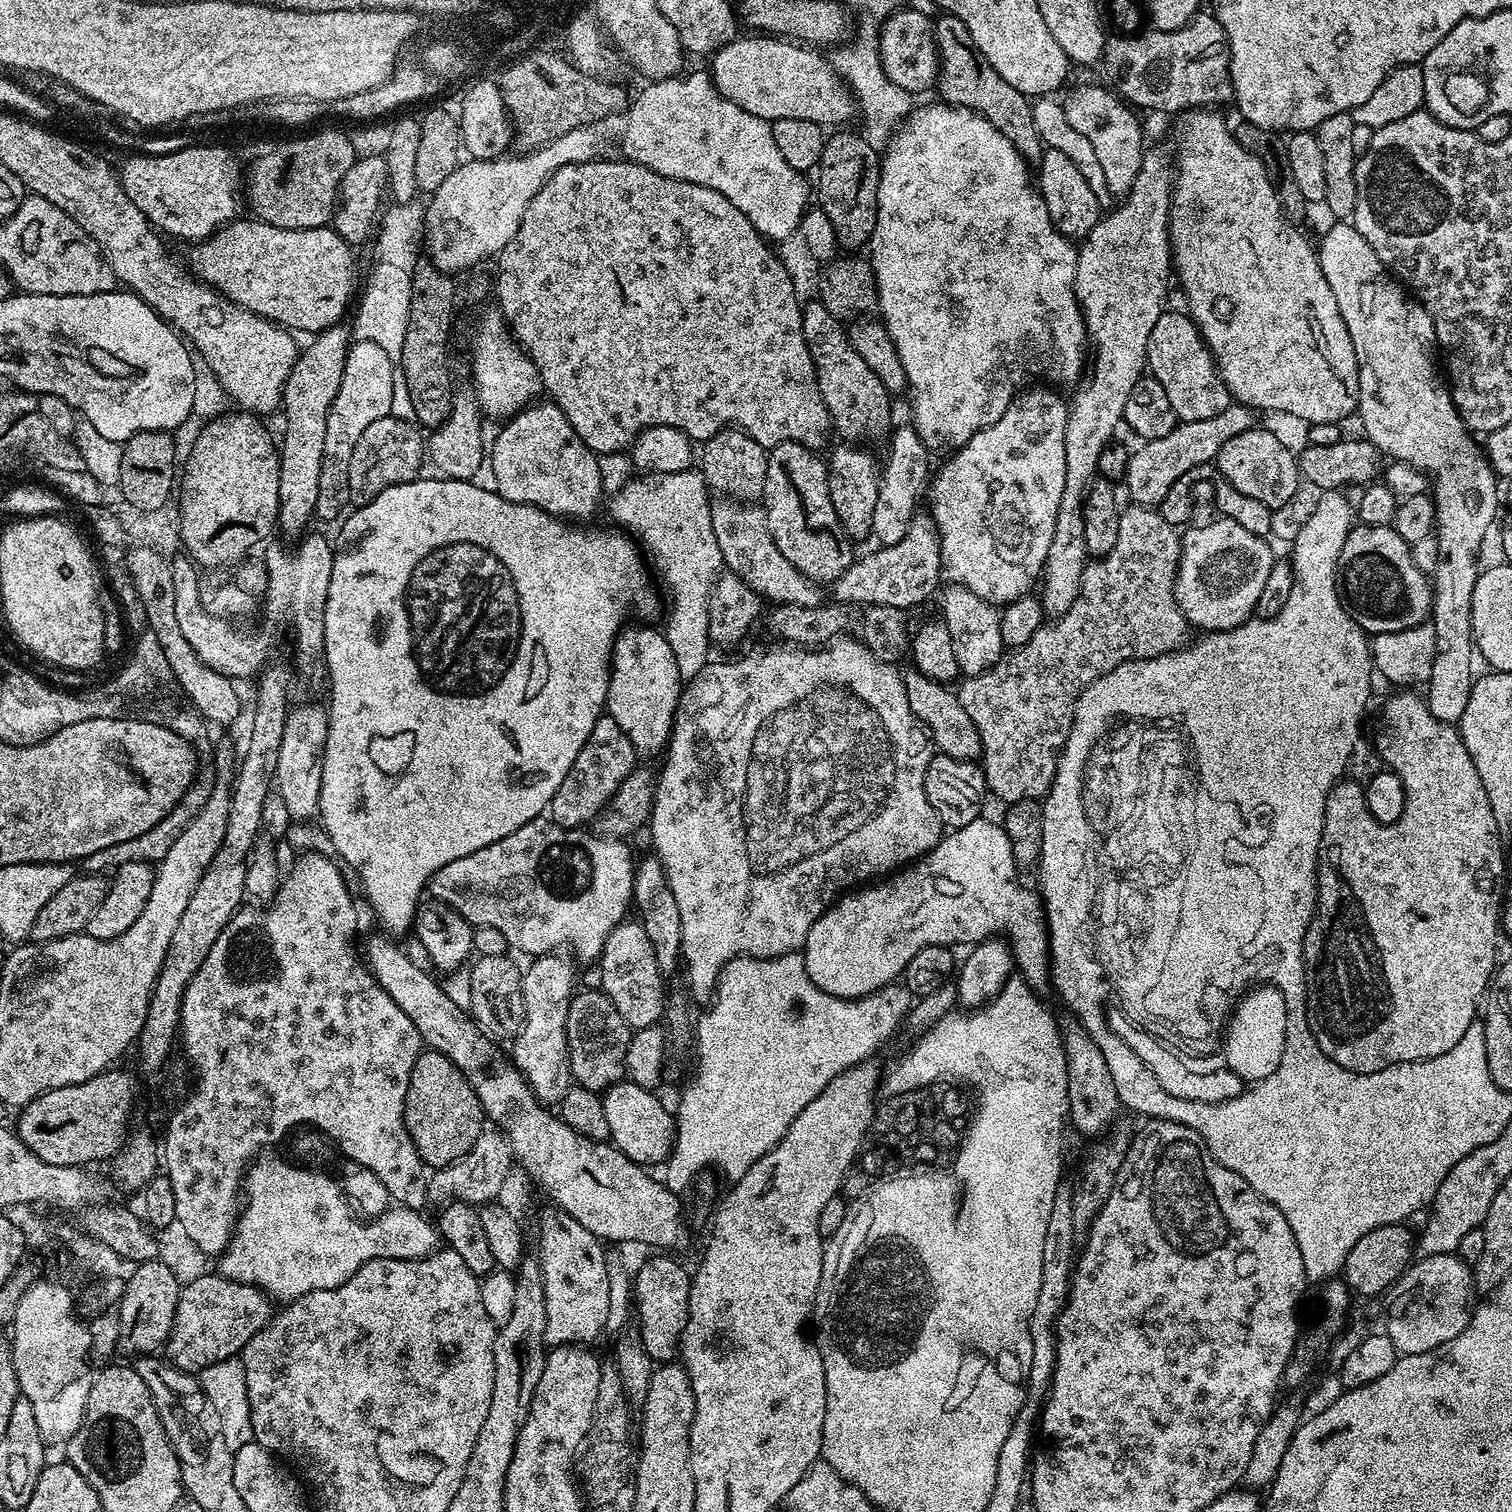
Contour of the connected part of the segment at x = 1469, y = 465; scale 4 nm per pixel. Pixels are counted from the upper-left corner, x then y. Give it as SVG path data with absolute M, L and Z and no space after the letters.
M1336 222L1336 225L1321 238L1320 244L1318 240L1318 255L1322 274L1326 274L1330 290L1334 290L1334 299L1338 302L1342 322L1346 322L1350 342L1354 342L1360 387L1358 415L1364 427L1363 435L1385 457L1392 456L1388 458L1414 466L1418 471L1434 478L1436 501L1434 535L1436 545L1440 547L1440 557L1434 573L1430 621L1437 632L1437 652L1434 654L1433 670L1426 683L1428 689L1426 699L1428 709L1434 714L1434 718L1447 724L1459 725L1462 714L1465 713L1466 702L1470 701L1474 681L1471 596L1474 594L1478 575L1476 559L1480 556L1480 547L1483 546L1484 539L1487 538L1488 531L1496 520L1496 511L1500 508L1500 488L1496 485L1498 477L1488 461L1485 449L1481 445L1480 448L1476 445L1477 437L1469 432L1464 419L1456 409L1449 385L1442 379L1441 369L1440 372L1436 369L1436 356L1438 360L1436 331L1424 305L1409 295L1405 285L1385 269L1378 254L1374 254L1370 242L1366 242L1366 238L1358 234L1355 224L1351 222Z

